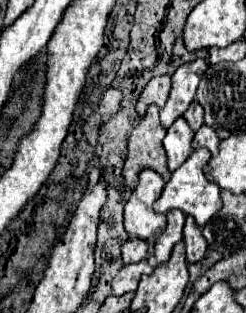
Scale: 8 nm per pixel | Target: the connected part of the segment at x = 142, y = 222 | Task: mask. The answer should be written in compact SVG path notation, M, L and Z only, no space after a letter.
M143 170L139 174L139 184L133 190L129 202L125 204L123 226L129 236L141 240L151 240L165 228L165 216L153 212L153 202L163 192L163 178L153 170Z

